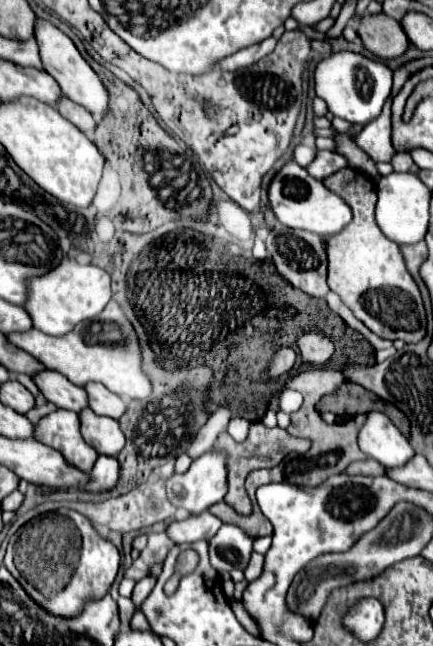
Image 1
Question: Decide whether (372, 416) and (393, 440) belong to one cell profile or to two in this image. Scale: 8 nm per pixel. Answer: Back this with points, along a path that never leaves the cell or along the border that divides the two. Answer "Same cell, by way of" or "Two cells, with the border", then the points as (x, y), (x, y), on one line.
Same cell, by way of (392, 441)

